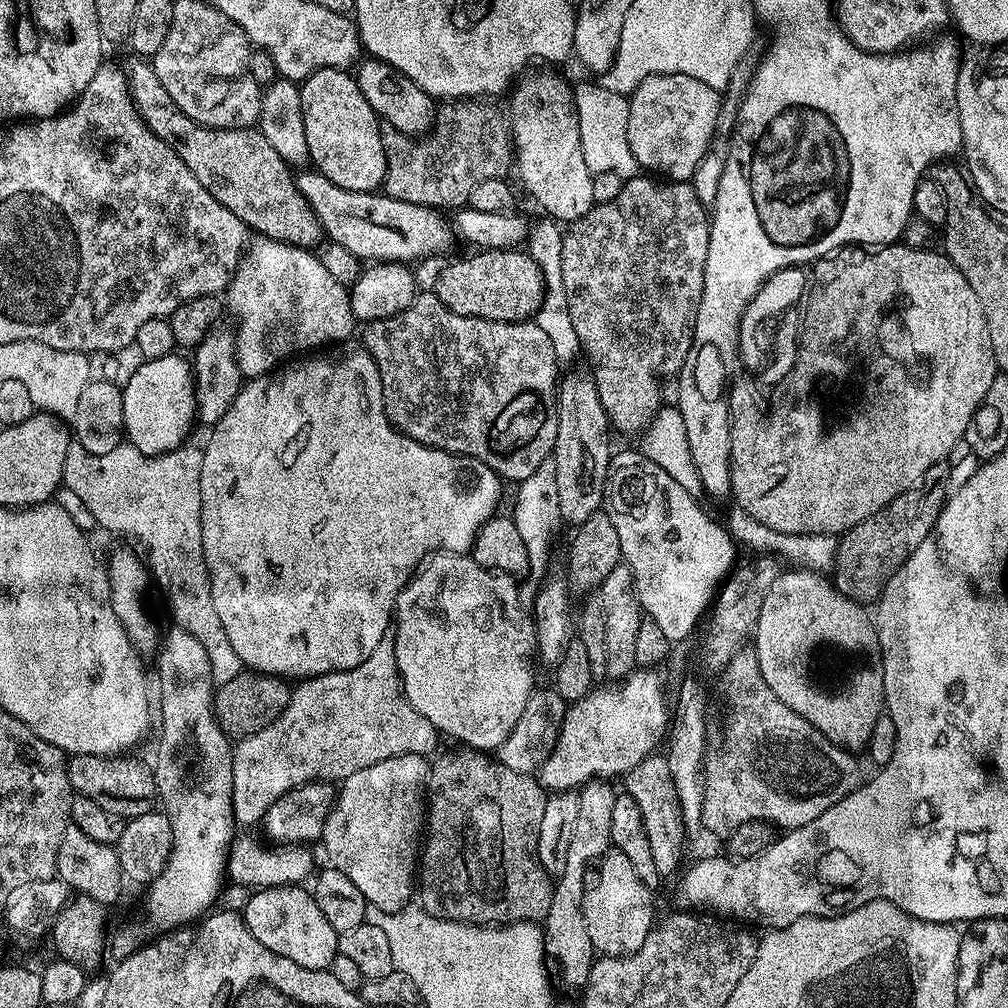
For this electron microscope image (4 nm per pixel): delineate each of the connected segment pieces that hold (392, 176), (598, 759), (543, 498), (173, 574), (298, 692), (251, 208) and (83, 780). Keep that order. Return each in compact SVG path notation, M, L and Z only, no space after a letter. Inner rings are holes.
M476 98L445 103L437 111L432 131L423 138L409 138L394 130L394 126L381 123L380 137L386 154L383 191L402 202L414 202L418 206L437 210L445 210L444 208L459 210L467 205L470 190L474 190L478 182L507 177L514 160L514 148L510 143L510 132L506 127L505 117L502 112L500 117L499 110L492 104L495 103L481 102Z
M637 667L623 680L593 687L582 699L571 701L563 713L556 741L538 769L541 787L552 794L568 794L597 778L623 777L638 762L649 759L670 726L670 700L664 697L658 673Z
M551 459L542 462L542 466L538 466L538 470L534 470L534 474L530 474L530 478L519 481L517 488L520 489L516 492L516 505L510 509L510 515L518 526L518 535L521 536L528 555L526 573L528 581L519 585L520 601L528 606L535 601L536 592L549 575L548 551L552 548L552 534L556 524L558 525L561 521L558 510L558 474L554 462Z
M121 442L110 450L110 454L90 454L80 444L69 443L66 450L66 466L64 467L63 487L74 490L82 502L86 502L86 510L94 514L97 525L108 532L121 532L124 536L133 536L141 540L150 552L147 559L150 563L154 580L160 583L164 596L168 599L168 608L172 611L175 627L186 630L202 642L206 650L206 658L210 660L210 674L213 685L219 686L230 682L230 678L238 678L242 665L230 638L226 638L226 629L218 614L214 614L214 598L210 594L210 574L208 573L208 557L202 550L202 458L205 449L181 446L161 456L142 454L133 444Z
M391 635L384 636L382 642L378 642L378 650L374 650L374 654L370 654L362 666L314 676L301 684L304 685L293 691L286 710L282 710L277 720L235 741L232 749L232 813L237 825L259 825L278 798L303 784L310 784L314 780L342 782L350 778L350 774L358 774L358 770L366 770L366 766L374 766L374 762L382 762L386 758L402 754L428 756L437 751L436 728L422 718L422 714L418 714L418 710L414 710L414 706L410 706L404 697Z
M132 58L128 68L126 67L126 75L130 98L148 129L158 138L162 138L162 142L170 145L174 154L178 154L178 158L186 162L190 174L194 174L194 178L198 178L198 182L202 182L202 186L206 186L206 190L210 190L210 194L218 198L218 202L222 202L226 210L234 213L244 223L245 228L251 230L257 237L265 236L283 244L293 244L295 248L309 250L315 249L325 239L324 227L296 189L293 173L288 173L291 172L289 164L280 157L278 150L274 150L274 146L270 146L270 142L266 142L266 138L259 130L255 127L206 128L194 122L176 105L174 98L166 94L166 86L158 82L158 74L147 59Z
M94 754L69 755L68 777L73 793L98 802L98 806L125 818L141 816L153 811L158 804L156 774L151 763L143 764L132 754L95 756Z

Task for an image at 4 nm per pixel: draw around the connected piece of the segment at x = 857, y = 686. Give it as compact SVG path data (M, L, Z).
M784 570L781 571L778 578L774 578L770 590L766 590L766 598L762 598L762 610L758 614L758 622L756 623L754 633L756 661L760 667L762 678L766 678L766 686L770 686L770 690L774 690L774 694L778 698L782 698L782 702L786 702L786 706L790 706L790 710L794 710L794 714L806 718L806 722L810 722L810 726L817 728L831 744L837 744L839 748L844 748L853 754L860 754L868 747L870 734L874 730L874 722L878 722L878 718L885 711L884 663L880 657L880 643L875 623L870 619L869 613L868 616L864 613L865 605L859 600L851 600L845 592L841 592L836 587L829 577L827 580L824 576L827 575L816 570Z

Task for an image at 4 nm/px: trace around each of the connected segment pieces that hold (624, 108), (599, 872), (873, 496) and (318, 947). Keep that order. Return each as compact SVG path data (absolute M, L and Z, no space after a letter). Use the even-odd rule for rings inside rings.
M592 82L575 85L574 99L586 166L593 174L613 172L625 181L632 179L637 175L638 165L628 141L629 97L614 94L614 90L606 90L599 82Z
M615 850L605 852L584 889L584 917L593 949L606 956L628 956L638 951L654 927L652 896L653 889L647 888L642 878L634 874L634 866L630 866L626 854Z
M903 242L869 250L864 246L849 246L839 249L823 260L817 260L810 268L810 287L806 292L806 303L802 308L802 327L799 329L799 348L796 352L796 364L786 379L784 393L775 397L772 409L772 428L753 430L747 442L742 438L732 438L730 454L730 470L732 471L731 495L736 495L735 503L745 508L760 524L770 526L770 530L778 530L786 534L799 536L836 536L847 534L851 528L858 526L866 518L881 512L890 501L898 498L908 488L915 488L920 479L930 470L930 466L947 461L954 446L963 440L964 431L970 426L970 418L974 410L990 390L990 382L998 374L996 355L990 346L990 330L986 326L986 314L982 310L982 302L978 302L978 294L970 290L970 282L948 261L948 257L940 250L927 248L908 248ZM864 367L864 389L860 392L860 401L855 401L849 420L843 420L828 436L824 436L824 412L822 409L830 403L828 391L832 388L832 380L848 380L855 368Z
M284 884L281 888L261 888L253 891L243 908L244 925L266 946L266 950L274 950L282 958L290 958L290 962L298 962L298 966L306 966L306 970L318 970L319 972L331 969L334 958L338 955L338 933L330 922L326 922L326 917L322 915L322 910L318 910L318 902L311 891L307 892L307 887Z

